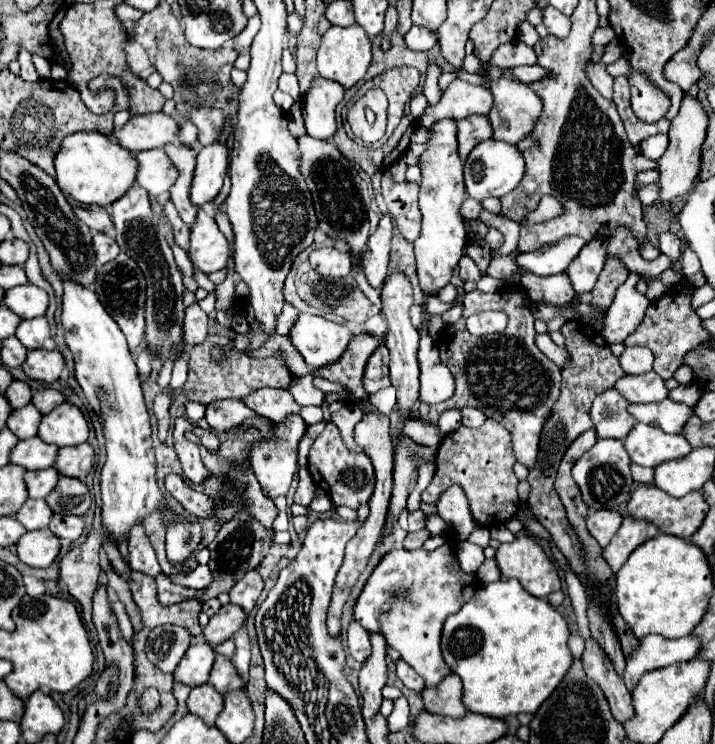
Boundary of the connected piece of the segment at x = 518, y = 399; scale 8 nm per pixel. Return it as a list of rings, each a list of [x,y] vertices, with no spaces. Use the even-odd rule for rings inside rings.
[[[502,290],[498,294],[484,292],[468,292],[462,300],[464,312],[458,322],[446,326],[438,338],[438,350],[442,362],[450,368],[456,390],[454,396],[446,402],[434,404],[430,408],[418,408],[418,416],[422,420],[436,422],[438,414],[446,408],[464,408],[472,406],[486,414],[486,418],[494,418],[512,434],[514,456],[526,468],[534,468],[538,458],[538,444],[542,434],[542,424],[548,420],[552,412],[552,404],[558,400],[562,376],[560,368],[540,352],[534,342],[534,314],[530,306],[526,306],[526,298],[520,290]],[[482,310],[502,310],[508,314],[508,326],[500,334],[492,336],[472,336],[466,332],[466,318],[478,314]]]

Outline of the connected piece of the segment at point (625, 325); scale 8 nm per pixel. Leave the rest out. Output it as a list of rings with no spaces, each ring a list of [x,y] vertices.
[[[630,272],[628,280],[618,288],[616,298],[612,306],[608,308],[606,320],[604,320],[604,332],[602,336],[606,342],[624,342],[642,322],[644,312],[648,308],[648,298],[640,292],[636,292],[636,282],[640,280],[638,272]]]

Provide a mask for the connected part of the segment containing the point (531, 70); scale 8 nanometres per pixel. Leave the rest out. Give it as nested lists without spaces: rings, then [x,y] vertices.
[[[518,66],[518,68],[510,68],[510,74],[512,74],[512,78],[514,80],[520,80],[520,82],[524,82],[524,84],[530,84],[530,82],[534,82],[534,80],[540,80],[540,78],[544,78],[544,76],[548,76],[548,72],[544,70],[544,68],[540,68],[540,66]]]

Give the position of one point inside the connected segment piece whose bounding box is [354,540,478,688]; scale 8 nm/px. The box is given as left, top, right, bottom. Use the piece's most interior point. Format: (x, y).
(409, 595)

